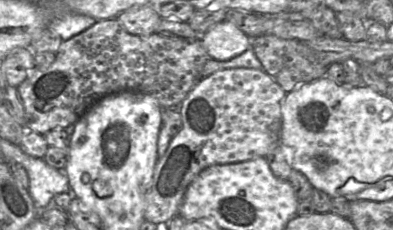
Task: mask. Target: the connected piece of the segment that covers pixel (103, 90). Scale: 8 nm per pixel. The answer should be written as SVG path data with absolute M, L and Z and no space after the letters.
M117 18L98 20L88 29L62 42L55 61L48 68L35 68L16 87L25 109L28 130L45 135L55 128L67 128L101 98L124 91L154 96L162 109L178 108L194 86L203 79L202 69L211 57L198 39L183 39L153 33L138 36L128 33Z

